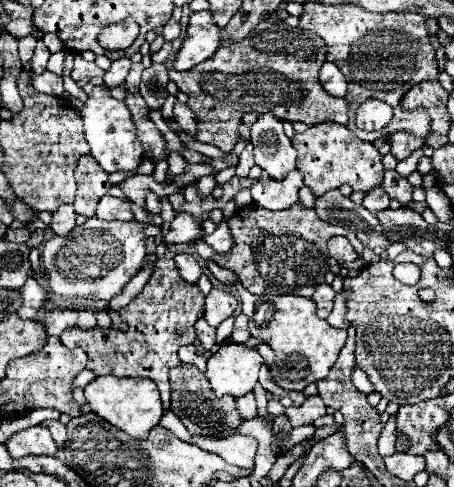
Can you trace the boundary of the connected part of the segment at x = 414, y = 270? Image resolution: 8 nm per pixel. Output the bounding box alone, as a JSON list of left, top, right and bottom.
[393,263,420,285]

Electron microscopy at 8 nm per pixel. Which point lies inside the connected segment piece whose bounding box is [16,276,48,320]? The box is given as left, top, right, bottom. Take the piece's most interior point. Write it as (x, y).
(33, 295)

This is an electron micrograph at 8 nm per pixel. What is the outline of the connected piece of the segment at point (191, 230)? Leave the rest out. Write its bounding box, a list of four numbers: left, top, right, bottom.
[162,214,202,244]

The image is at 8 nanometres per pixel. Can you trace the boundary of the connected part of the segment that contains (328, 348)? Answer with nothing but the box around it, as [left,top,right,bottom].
[240,288,346,392]

